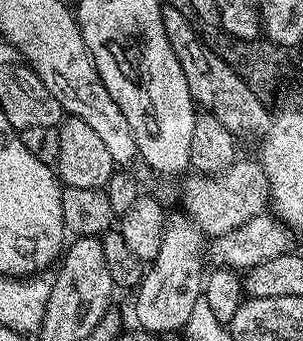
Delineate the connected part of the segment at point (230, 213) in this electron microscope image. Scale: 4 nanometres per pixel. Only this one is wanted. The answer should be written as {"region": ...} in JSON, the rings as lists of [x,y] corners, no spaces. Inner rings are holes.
{"region":[[[241,158],[219,175],[192,173],[183,180],[180,199],[184,202],[183,214],[195,223],[206,237],[225,235],[250,221],[256,215],[265,214],[270,203],[268,178],[259,162]]]}

